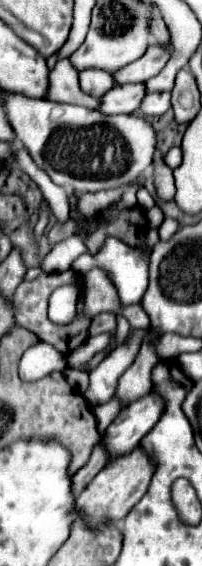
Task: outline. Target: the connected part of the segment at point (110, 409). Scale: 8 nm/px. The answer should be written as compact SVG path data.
M113 396L107 404L101 404L101 408L95 408L93 414L95 414L95 418L97 418L97 430L99 430L99 432L105 432L107 426L109 426L109 424L115 420L115 416L121 412L121 408L123 408L123 404L121 404L119 396Z

